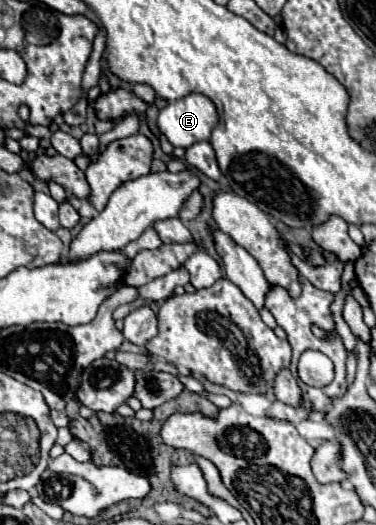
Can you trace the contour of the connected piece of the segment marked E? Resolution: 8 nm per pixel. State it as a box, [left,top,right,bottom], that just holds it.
[157,93,217,149]

